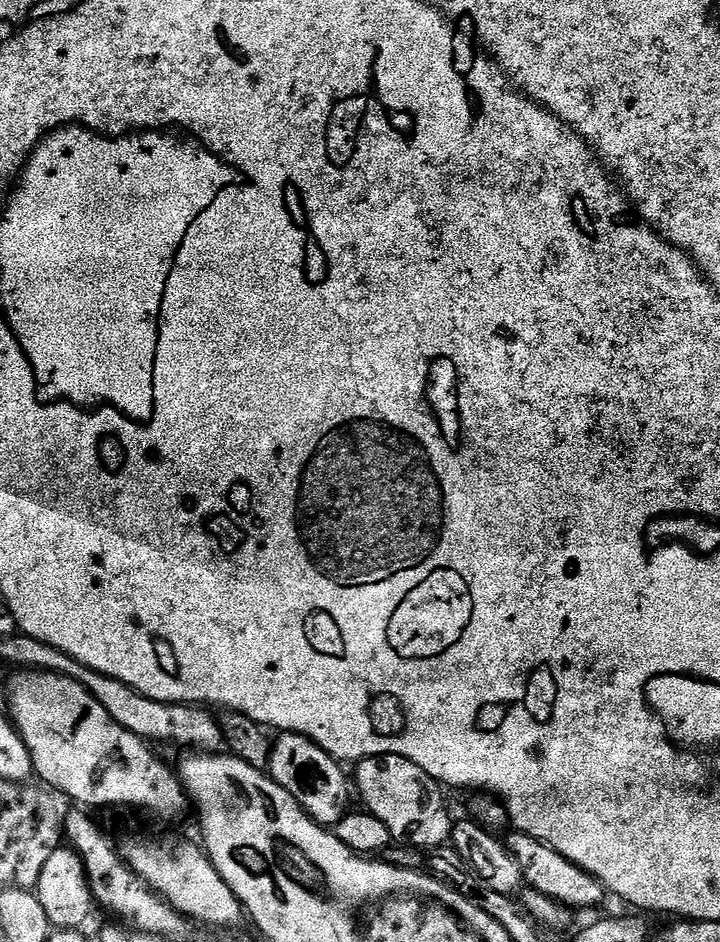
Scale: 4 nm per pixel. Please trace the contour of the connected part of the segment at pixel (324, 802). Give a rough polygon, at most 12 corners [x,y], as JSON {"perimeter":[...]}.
{"perimeter":[[280,732],[267,775],[311,820],[335,829],[354,808],[345,765]]}

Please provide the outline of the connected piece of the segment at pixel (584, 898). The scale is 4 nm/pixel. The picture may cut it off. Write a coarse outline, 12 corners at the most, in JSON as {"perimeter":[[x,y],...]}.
{"perimeter":[[525,832],[508,852],[527,887],[571,909],[592,908],[606,889],[570,858]]}

